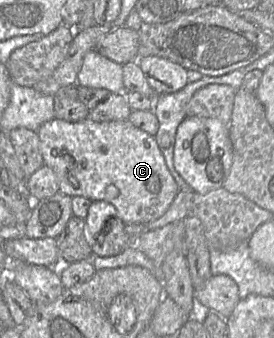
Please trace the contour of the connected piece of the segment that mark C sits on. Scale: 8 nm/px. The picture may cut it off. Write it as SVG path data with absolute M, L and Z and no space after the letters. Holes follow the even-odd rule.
M54 118L44 123L37 134L44 165L56 174L59 192L110 203L125 225L148 224L158 219L179 191L155 137L128 120L95 122L86 118L67 122ZM109 185L119 189L117 197L107 195Z

